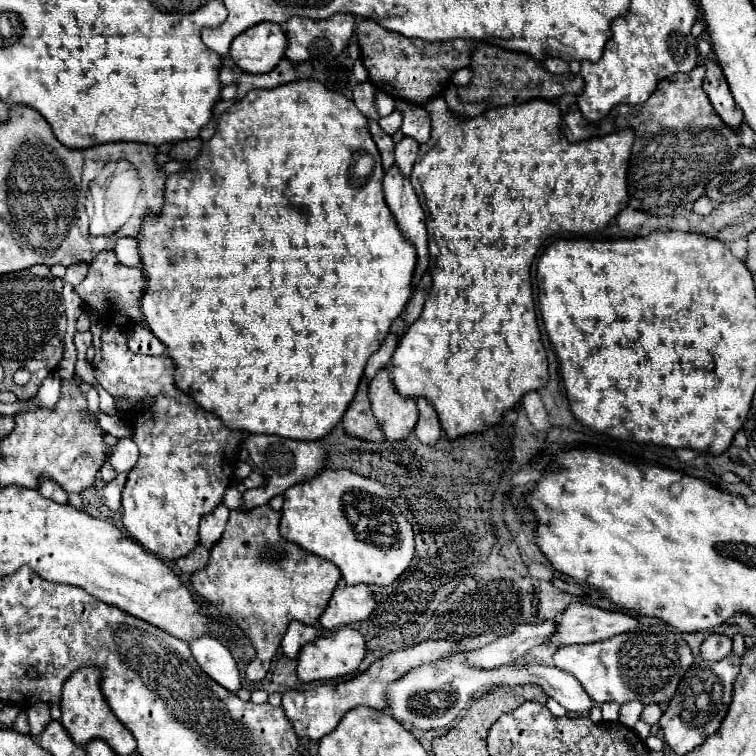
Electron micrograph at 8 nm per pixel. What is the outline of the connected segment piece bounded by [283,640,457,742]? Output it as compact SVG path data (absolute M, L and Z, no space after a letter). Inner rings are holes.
M423 640L417 646L385 654L383 658L373 662L363 674L359 674L351 680L339 682L339 684L321 684L321 686L309 688L309 690L287 690L283 694L283 710L285 710L287 718L293 722L295 732L299 734L301 740L307 742L307 736L309 736L311 742L317 742L325 734L329 734L349 710L353 710L357 706L369 706L369 708L375 708L375 710L385 710L387 708L387 688L389 688L389 684L403 678L405 674L409 674L417 666L447 660L455 652L457 652L455 642Z

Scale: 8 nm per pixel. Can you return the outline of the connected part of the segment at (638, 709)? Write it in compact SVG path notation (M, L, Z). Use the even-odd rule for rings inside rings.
M639 700L625 702L621 706L621 712L619 712L619 722L625 724L625 726L629 726L629 728L633 728L633 724L639 720L641 712L643 712L643 702L639 702Z

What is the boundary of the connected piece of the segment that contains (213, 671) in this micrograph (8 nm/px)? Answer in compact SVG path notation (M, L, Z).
M203 634L193 638L189 642L189 648L201 670L209 674L215 682L219 682L229 692L237 692L241 688L241 676L237 664L221 640Z

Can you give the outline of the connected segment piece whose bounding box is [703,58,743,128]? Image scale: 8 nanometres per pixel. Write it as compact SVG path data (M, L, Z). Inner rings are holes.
M707 58L705 68L707 68L707 72L705 72L705 80L703 80L703 90L707 92L719 118L729 128L737 128L743 122L743 114L731 96L731 90L729 90L729 84L725 80L721 66L713 58Z

